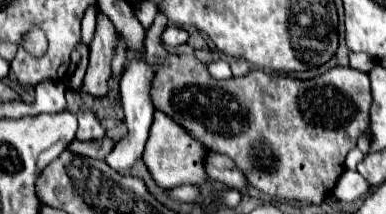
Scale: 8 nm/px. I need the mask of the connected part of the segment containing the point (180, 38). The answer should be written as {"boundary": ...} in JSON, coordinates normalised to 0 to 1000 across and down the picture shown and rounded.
{"boundary":[[[433,126],[417,164],[417,192],[438,220],[459,220],[459,210],[474,210],[484,192],[484,154],[464,126]]]}

